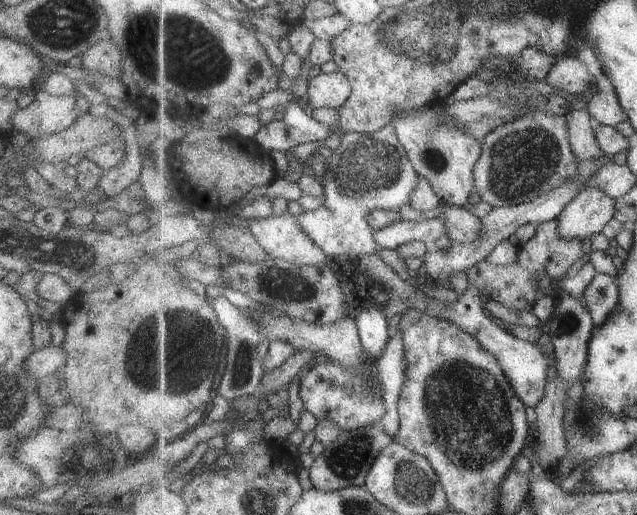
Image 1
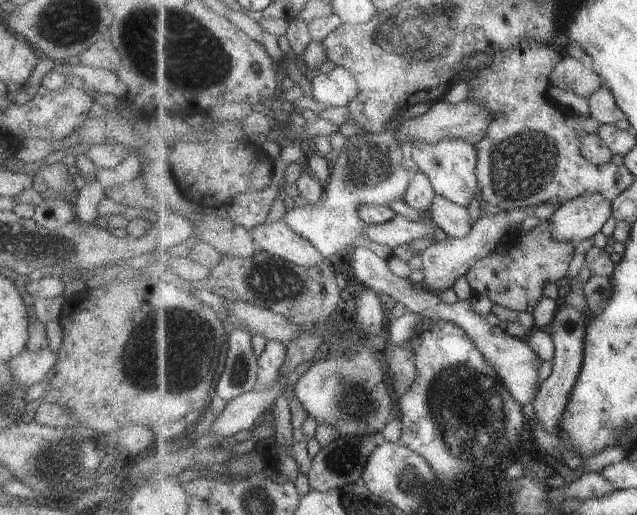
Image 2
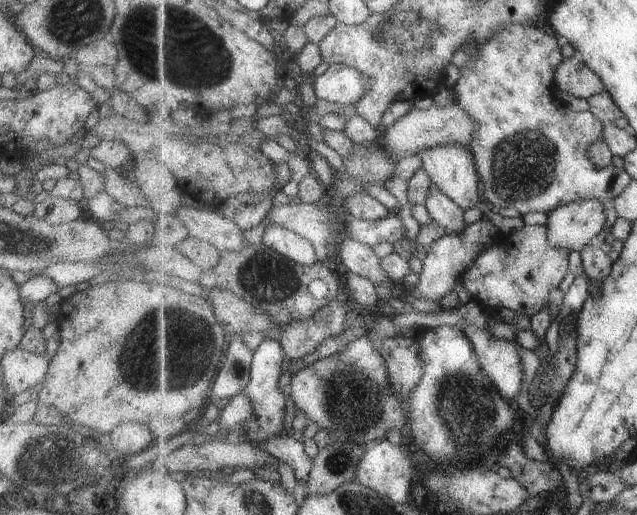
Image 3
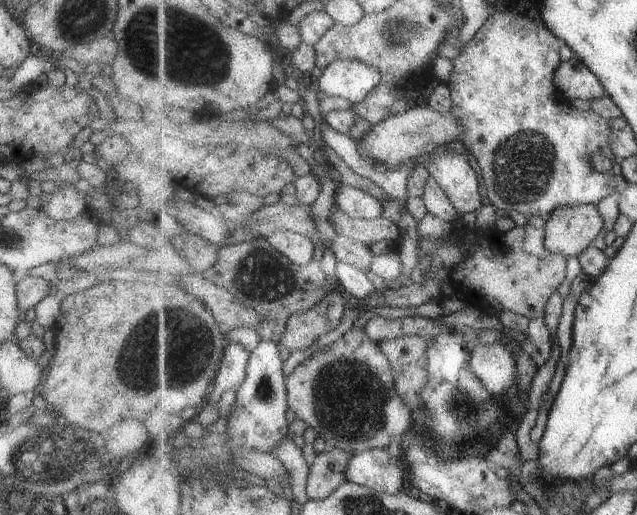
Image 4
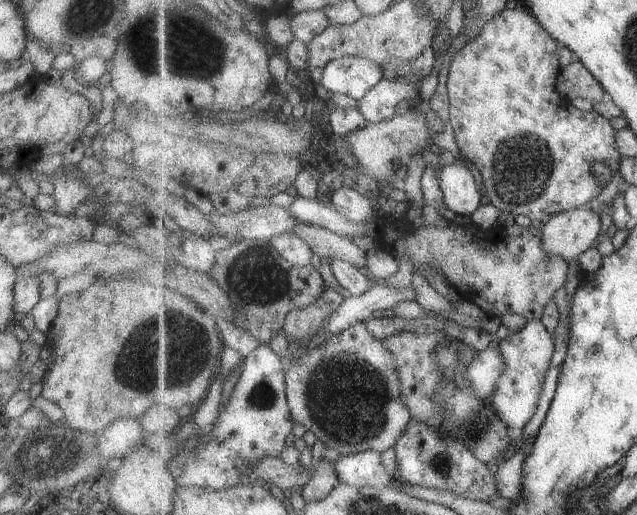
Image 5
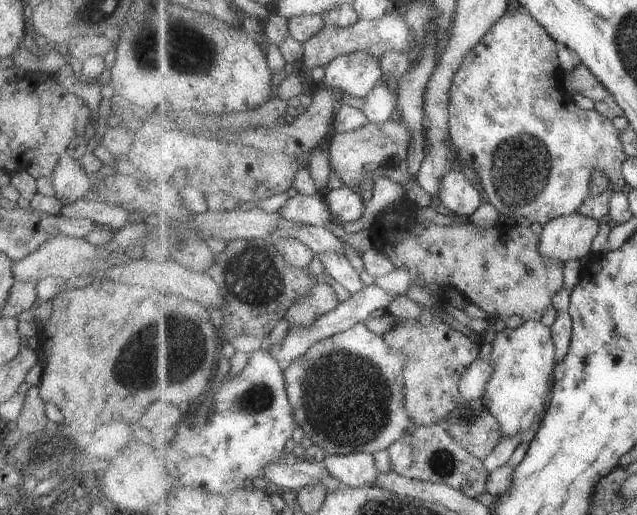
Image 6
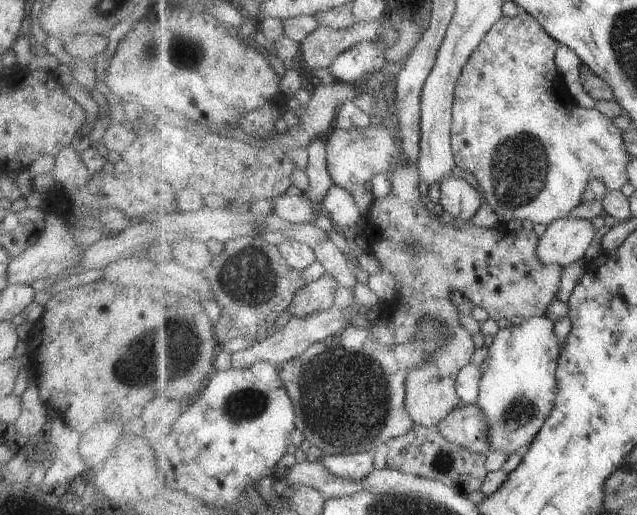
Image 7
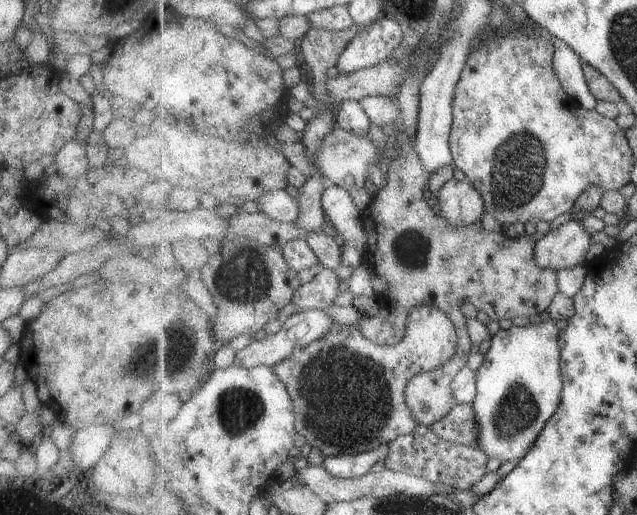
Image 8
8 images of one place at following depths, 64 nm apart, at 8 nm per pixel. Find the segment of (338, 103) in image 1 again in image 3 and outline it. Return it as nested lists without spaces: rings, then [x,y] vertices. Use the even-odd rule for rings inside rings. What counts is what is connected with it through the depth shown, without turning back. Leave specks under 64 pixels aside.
[[[335,63],[315,78],[317,99],[353,107],[372,87],[373,79],[361,69]]]

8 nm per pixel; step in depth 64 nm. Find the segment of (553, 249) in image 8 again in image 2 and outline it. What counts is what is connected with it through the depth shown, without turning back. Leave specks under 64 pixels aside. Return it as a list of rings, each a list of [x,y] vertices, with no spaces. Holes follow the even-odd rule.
[[[581,195],[563,203],[549,219],[555,240],[573,244],[591,239],[613,217],[613,205],[605,196]]]

